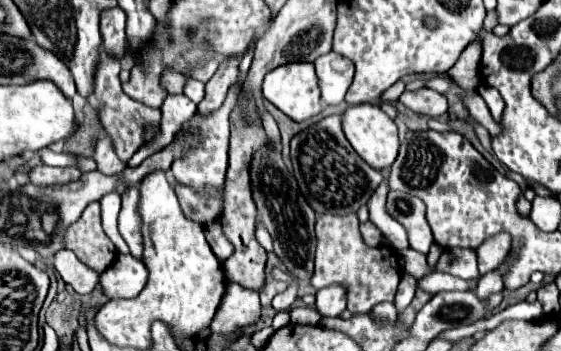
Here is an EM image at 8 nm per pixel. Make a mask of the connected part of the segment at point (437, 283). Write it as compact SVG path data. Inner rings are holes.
M432 273L428 277L424 277L422 281L418 281L418 287L424 289L424 291L430 291L430 293L438 293L438 291L454 291L454 289L460 289L460 291L470 291L470 289L476 289L478 285L478 279L472 279L472 281L464 281L464 279L458 279L454 275L446 275L446 273Z

